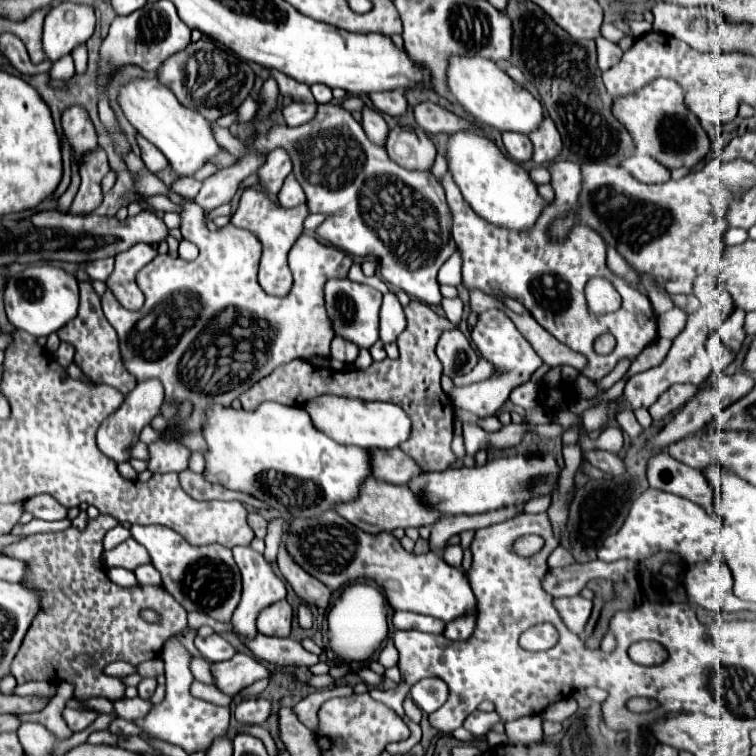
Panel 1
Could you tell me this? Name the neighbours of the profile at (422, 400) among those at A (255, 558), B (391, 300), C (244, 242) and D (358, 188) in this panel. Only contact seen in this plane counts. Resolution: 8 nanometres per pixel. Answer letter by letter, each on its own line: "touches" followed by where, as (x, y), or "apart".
A: apart
B: touches (405, 326)
C: touches (270, 373)
D: touches (421, 301)

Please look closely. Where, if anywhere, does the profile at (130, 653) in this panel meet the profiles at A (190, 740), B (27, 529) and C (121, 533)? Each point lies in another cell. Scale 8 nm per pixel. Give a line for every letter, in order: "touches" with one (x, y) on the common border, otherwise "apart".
A: touches (164, 643)
B: touches (47, 532)
C: touches (105, 534)

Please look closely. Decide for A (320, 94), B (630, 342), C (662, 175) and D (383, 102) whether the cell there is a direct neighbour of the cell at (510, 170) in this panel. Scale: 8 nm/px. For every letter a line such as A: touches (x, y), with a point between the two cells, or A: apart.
A: apart
B: touches (485, 218)
C: apart
D: apart

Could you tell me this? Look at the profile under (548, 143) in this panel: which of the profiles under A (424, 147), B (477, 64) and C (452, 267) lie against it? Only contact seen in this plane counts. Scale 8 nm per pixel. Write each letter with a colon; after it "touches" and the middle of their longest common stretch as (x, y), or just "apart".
A: apart
B: touches (537, 126)
C: apart

